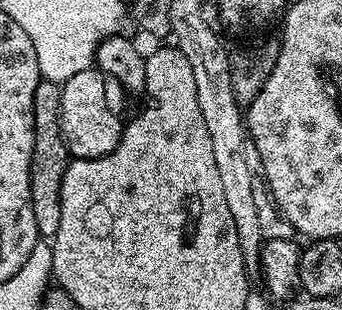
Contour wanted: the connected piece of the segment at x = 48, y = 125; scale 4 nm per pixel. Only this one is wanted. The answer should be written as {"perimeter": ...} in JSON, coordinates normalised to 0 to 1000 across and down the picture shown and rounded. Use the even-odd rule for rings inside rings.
{"perimeter":[[[120,258],[108,271],[108,297],[96,297],[96,516],[85,529],[85,619],[91,623],[96,710],[108,710],[114,752],[137,774],[158,768],[170,729],[178,726],[178,581],[190,581],[202,519],[196,455],[184,448],[173,384],[181,294],[184,281],[175,268]]]}

